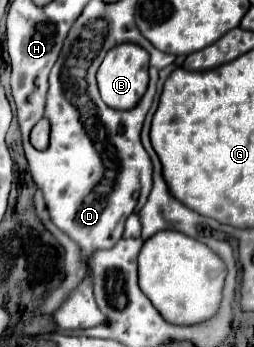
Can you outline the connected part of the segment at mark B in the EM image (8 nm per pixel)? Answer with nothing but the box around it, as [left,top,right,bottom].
[97,43,149,111]

